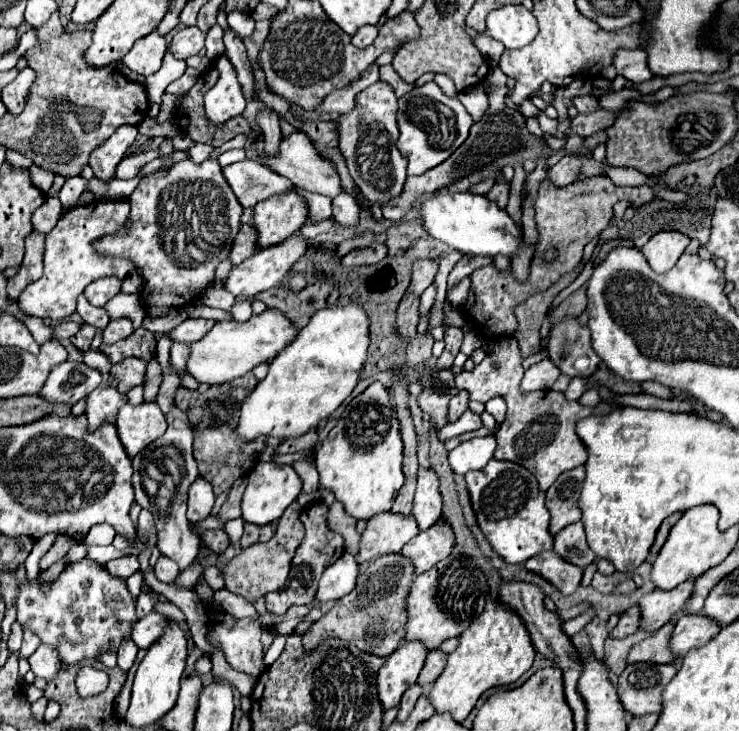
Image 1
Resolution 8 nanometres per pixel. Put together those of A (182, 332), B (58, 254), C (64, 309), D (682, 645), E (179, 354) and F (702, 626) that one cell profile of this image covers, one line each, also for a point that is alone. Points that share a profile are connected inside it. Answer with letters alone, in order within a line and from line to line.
A
B C
D F
E

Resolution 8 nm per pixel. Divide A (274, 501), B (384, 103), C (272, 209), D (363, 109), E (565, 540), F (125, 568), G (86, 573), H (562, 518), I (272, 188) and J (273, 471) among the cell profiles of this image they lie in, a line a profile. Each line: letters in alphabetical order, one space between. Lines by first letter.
A J
B D
C
E
F
G
H
I

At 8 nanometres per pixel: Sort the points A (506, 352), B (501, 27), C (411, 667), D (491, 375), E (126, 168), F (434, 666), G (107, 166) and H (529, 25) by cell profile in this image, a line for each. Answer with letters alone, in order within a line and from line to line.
A D
B H
C
E
F
G

